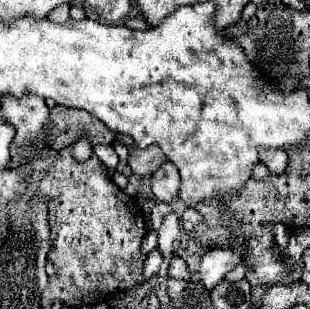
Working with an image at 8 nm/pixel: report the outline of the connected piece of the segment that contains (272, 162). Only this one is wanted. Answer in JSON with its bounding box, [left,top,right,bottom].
[259,149,287,173]

